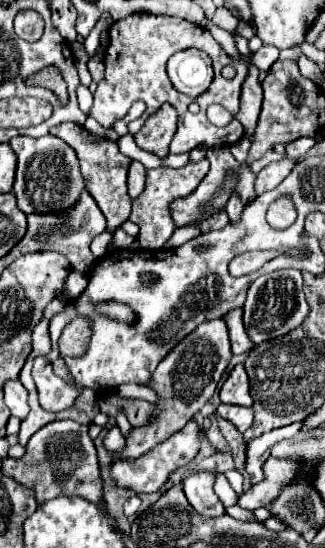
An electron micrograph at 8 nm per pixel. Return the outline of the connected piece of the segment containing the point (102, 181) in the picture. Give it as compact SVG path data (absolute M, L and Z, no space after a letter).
M63 122L63 124L55 126L55 128L51 128L51 134L61 138L61 140L65 140L77 152L87 192L95 198L97 206L105 214L107 230L111 232L111 230L119 228L125 220L129 220L131 196L127 194L127 170L131 166L131 158L121 154L117 142L101 138L101 136L95 136L95 134L87 132L83 126L73 124L73 122Z

